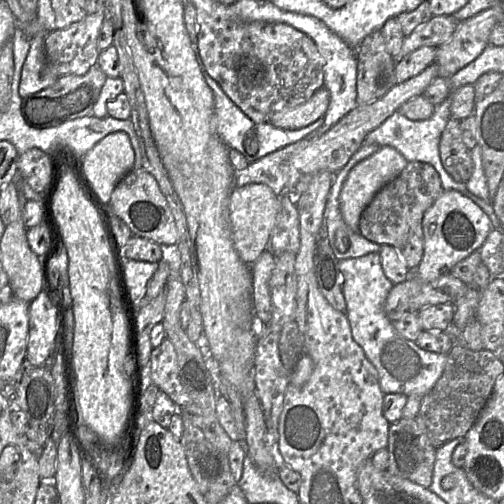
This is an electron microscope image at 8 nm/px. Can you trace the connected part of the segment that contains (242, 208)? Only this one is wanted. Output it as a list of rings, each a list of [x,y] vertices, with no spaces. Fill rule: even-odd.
[[[252,183],[233,187],[228,199],[229,220],[234,248],[245,263],[254,263],[262,252],[268,249],[279,207],[279,196],[265,184]]]

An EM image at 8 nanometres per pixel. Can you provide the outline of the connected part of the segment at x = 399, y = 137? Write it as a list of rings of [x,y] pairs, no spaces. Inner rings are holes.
[[[449,94],[442,102],[435,105],[432,116],[425,120],[411,120],[401,114],[398,110],[387,117],[379,126],[370,131],[365,139],[365,144],[378,144],[381,146],[391,146],[401,153],[408,162],[420,161],[432,165],[439,174],[443,190],[456,190],[462,195],[474,201],[490,218],[494,229],[502,229],[501,223],[494,214],[491,200],[483,200],[472,194],[465,183],[456,182],[444,169],[439,155],[439,140],[442,131],[450,116],[450,105],[452,96]]]

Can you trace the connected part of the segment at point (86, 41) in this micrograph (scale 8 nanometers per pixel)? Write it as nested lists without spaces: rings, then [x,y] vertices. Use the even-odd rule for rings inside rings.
[[[106,10],[87,14],[82,20],[72,23],[66,28],[52,30],[45,37],[45,55],[47,64],[54,74],[84,75],[97,64],[100,50],[97,46],[98,35],[106,17]]]

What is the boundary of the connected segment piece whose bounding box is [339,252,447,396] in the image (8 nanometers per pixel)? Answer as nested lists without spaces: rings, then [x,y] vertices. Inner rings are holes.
[[[379,252],[339,260],[339,269],[343,275],[346,316],[352,337],[376,368],[382,392],[401,393],[406,396],[416,393],[424,396],[441,377],[447,354],[423,350],[414,341],[404,339],[396,332],[383,310],[393,283],[383,272]]]

